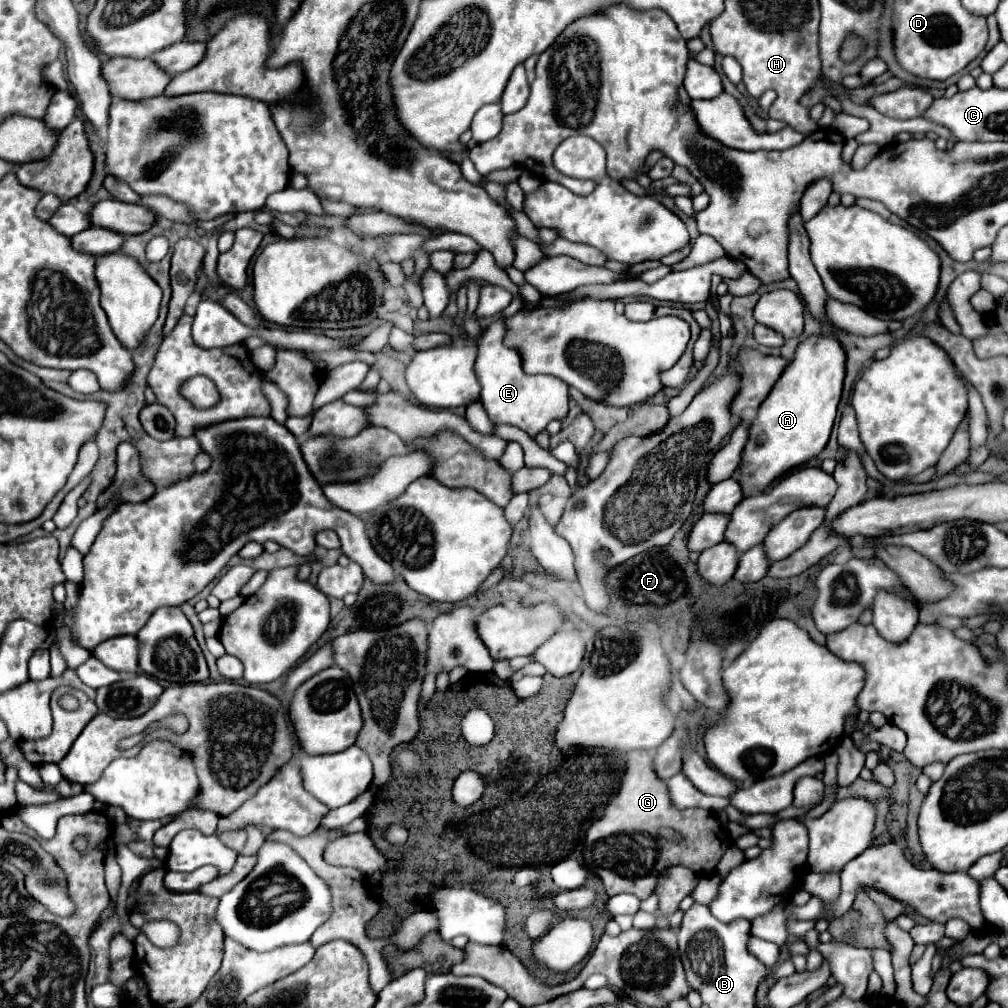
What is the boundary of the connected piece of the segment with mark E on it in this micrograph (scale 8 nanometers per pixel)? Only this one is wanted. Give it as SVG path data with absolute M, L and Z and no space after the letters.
M503 320L493 322L479 340L479 382L481 404L493 424L509 424L525 430L535 438L551 420L563 420L567 416L567 384L555 376L529 376L521 368L521 356L507 348L501 340L505 336Z

